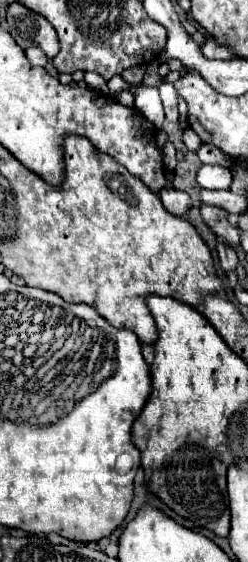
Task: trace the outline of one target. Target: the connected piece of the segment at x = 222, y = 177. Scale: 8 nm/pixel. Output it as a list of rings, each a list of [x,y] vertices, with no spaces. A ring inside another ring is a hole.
[[[204,164],[198,170],[196,182],[204,190],[224,190],[224,188],[230,188],[232,172],[226,166],[210,166],[210,164]]]

